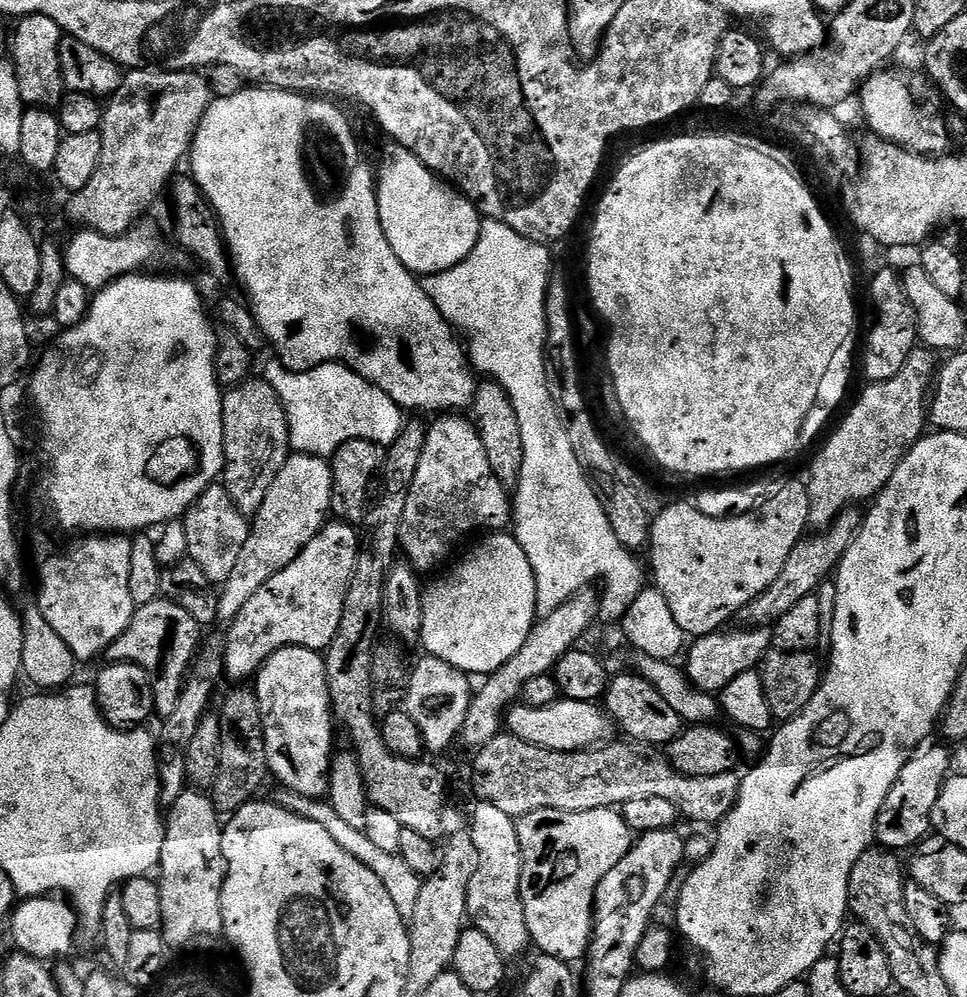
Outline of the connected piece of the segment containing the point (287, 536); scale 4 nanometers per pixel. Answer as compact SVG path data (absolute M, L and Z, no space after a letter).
M304 452L289 455L286 466L278 470L278 478L274 478L274 486L266 490L266 498L262 498L262 506L251 517L246 546L242 546L242 555L231 572L230 578L219 589L217 621L221 625L231 624L234 618L294 558L300 556L303 548L309 544L320 531L332 511L332 465L325 457L307 456Z

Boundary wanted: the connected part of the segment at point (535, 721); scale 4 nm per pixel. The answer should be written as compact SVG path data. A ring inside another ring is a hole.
M561 698L555 704L541 708L509 708L506 713L506 728L522 742L530 742L539 748L549 748L555 752L579 752L582 748L590 748L607 741L608 731L614 728L614 724L599 703L587 704Z

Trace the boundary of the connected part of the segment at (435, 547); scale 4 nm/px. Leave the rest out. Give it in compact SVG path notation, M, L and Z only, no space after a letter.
M444 414L433 424L427 425L428 437L426 438L426 446L422 450L422 458L418 462L418 471L414 473L414 482L410 486L410 494L406 498L406 514L402 514L402 526L400 527L400 552L403 559L411 564L416 569L417 573L425 574L424 572L435 573L440 563L451 554L456 548L456 543L463 536L468 536L471 532L476 532L479 528L488 528L484 530L504 530L513 523L512 510L514 507L513 501L510 499L509 489L502 486L502 482L498 482L498 478L494 478L494 470L490 470L490 461L486 458L486 449L482 446L482 438L476 433L475 423L471 419L465 418L460 414Z

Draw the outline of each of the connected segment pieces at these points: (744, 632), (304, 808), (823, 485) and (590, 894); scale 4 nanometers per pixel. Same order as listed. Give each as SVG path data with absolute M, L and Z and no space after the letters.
M737 627L737 632L721 630L709 636L698 636L691 641L687 649L688 666L686 673L692 684L704 692L719 694L724 688L738 678L738 674L746 674L759 669L764 657L774 648L774 636L768 628Z
M280 790L280 793L274 796L274 800L283 808L288 808L292 812L297 812L300 816L305 816L322 826L326 826L326 830L330 830L334 842L338 842L338 846L342 846L342 850L354 854L354 858L358 858L358 862L362 862L364 866L374 870L374 874L378 874L378 878L382 878L382 884L389 891L390 898L394 898L394 904L398 906L398 910L403 916L406 918L412 917L414 906L418 906L422 878L407 865L400 852L389 854L387 850L381 850L380 847L374 846L374 842L370 842L370 838L366 838L363 828L346 826L346 822L342 822L342 818L338 816L338 810L334 810L334 806L328 803L327 799L313 798L303 796L297 792Z
M917 346L906 358L906 366L886 382L868 384L865 392L856 400L856 405L844 416L844 421L836 428L836 433L824 444L824 449L816 456L812 464L812 473L806 477L810 514L808 528L823 530L828 528L838 517L853 506L871 501L890 482L894 470L902 458L925 435L926 425L930 420L930 393L934 387L938 371L938 356L931 348Z
M599 808L598 810L586 810L585 812L567 812L566 810L534 810L534 814L526 814L516 820L516 829L518 830L518 842L522 850L524 865L522 866L522 906L526 910L526 930L530 930L530 938L535 947L540 947L539 951L545 956L553 956L559 960L569 962L583 961L588 954L588 943L592 940L592 907L594 898L598 890L598 882L626 858L626 854L632 848L634 843L634 833L626 826L626 822L621 818L616 808Z

